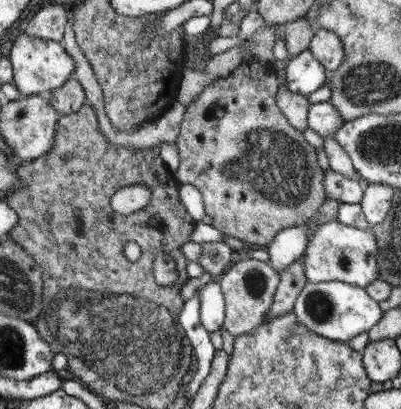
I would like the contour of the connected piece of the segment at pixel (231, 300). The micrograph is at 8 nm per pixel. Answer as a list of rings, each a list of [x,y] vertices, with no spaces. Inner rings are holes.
[[[237,256],[231,268],[215,282],[221,286],[225,302],[223,328],[239,340],[239,336],[249,334],[255,326],[263,322],[263,316],[267,314],[279,286],[279,272],[275,272],[269,264],[257,260],[243,260],[241,256]]]

